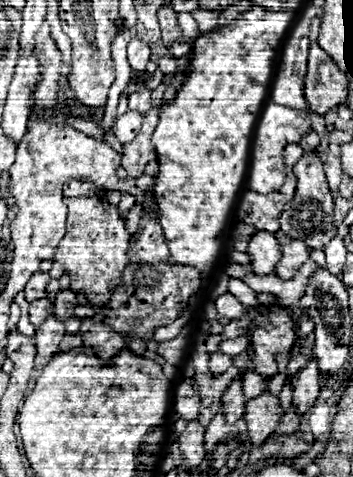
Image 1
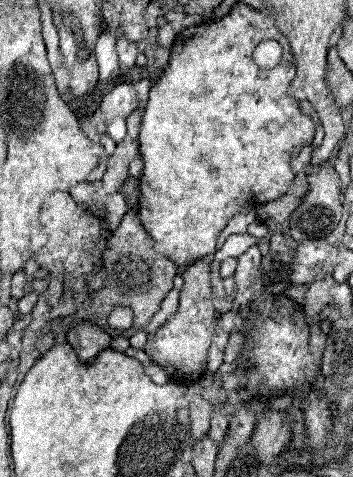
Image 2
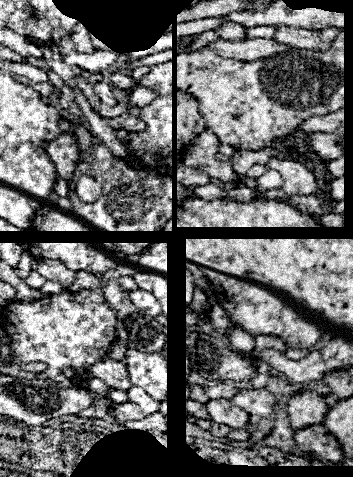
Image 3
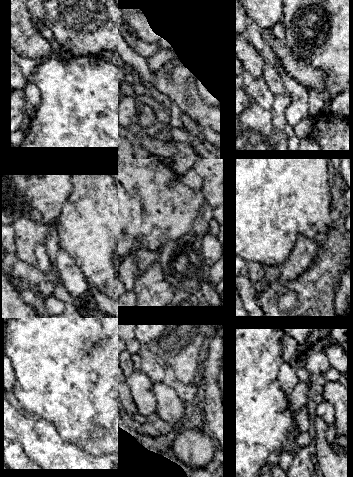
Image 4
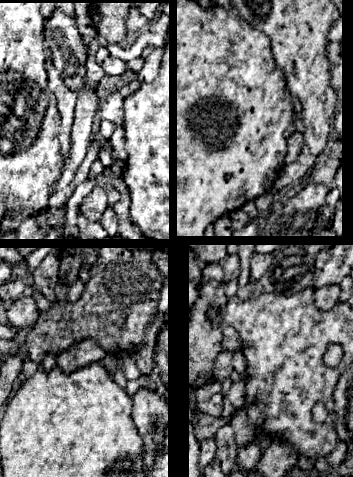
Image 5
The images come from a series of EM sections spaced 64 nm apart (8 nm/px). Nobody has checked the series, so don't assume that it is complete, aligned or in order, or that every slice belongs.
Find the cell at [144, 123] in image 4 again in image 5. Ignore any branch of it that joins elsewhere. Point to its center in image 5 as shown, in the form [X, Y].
[11, 290]

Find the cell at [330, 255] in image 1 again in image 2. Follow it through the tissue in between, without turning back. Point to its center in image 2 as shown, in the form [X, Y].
[348, 260]

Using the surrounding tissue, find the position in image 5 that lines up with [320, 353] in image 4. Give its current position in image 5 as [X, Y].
[107, 70]

